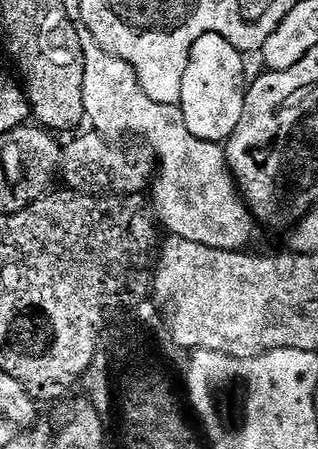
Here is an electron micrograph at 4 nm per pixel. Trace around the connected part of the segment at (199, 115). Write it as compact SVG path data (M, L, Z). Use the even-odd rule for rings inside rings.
M203 35L198 37L194 49L190 53L190 61L186 65L186 77L182 77L182 97L179 108L185 114L186 127L194 137L202 141L223 144L238 129L238 121L242 121L244 96L246 94L246 78L244 79L244 59L239 47L231 39L223 35Z

